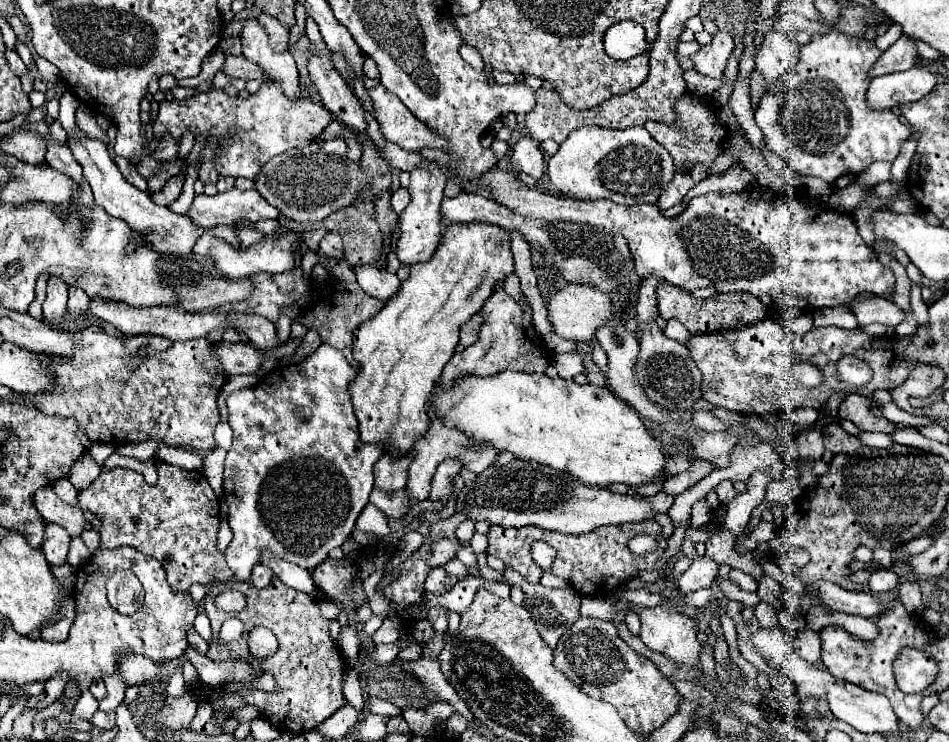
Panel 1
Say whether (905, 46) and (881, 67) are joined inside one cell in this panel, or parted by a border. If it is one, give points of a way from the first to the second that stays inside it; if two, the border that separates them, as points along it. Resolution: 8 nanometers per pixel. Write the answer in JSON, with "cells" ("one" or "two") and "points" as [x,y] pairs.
{"cells":"one","points":[[891,54]]}

